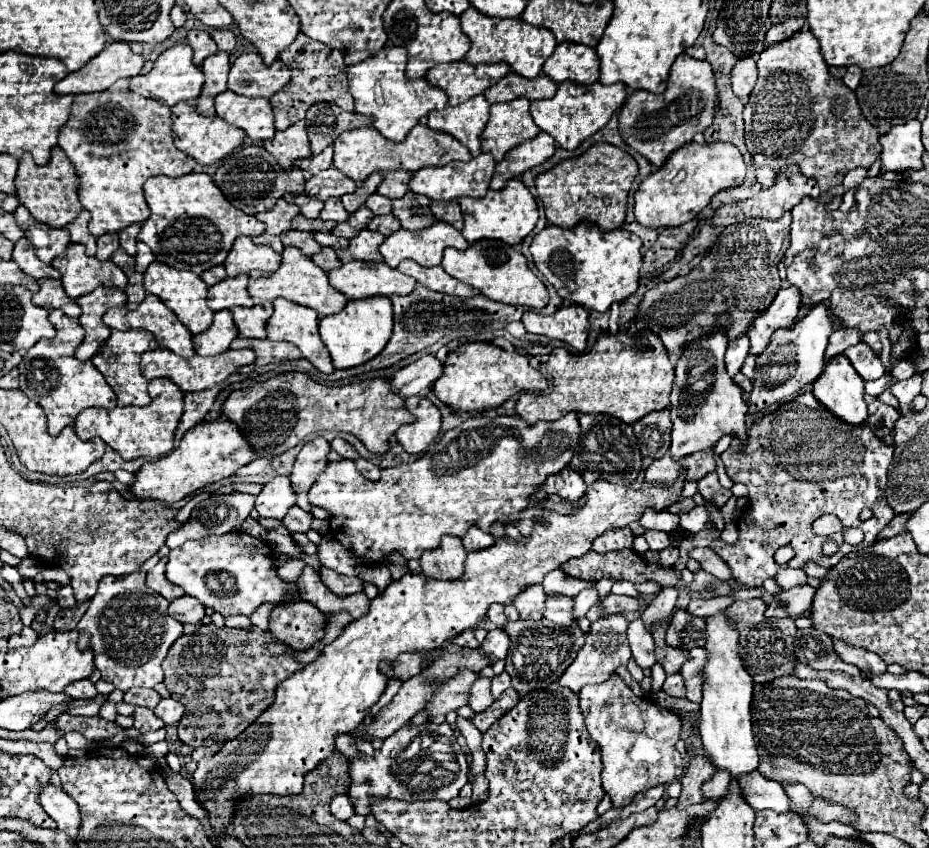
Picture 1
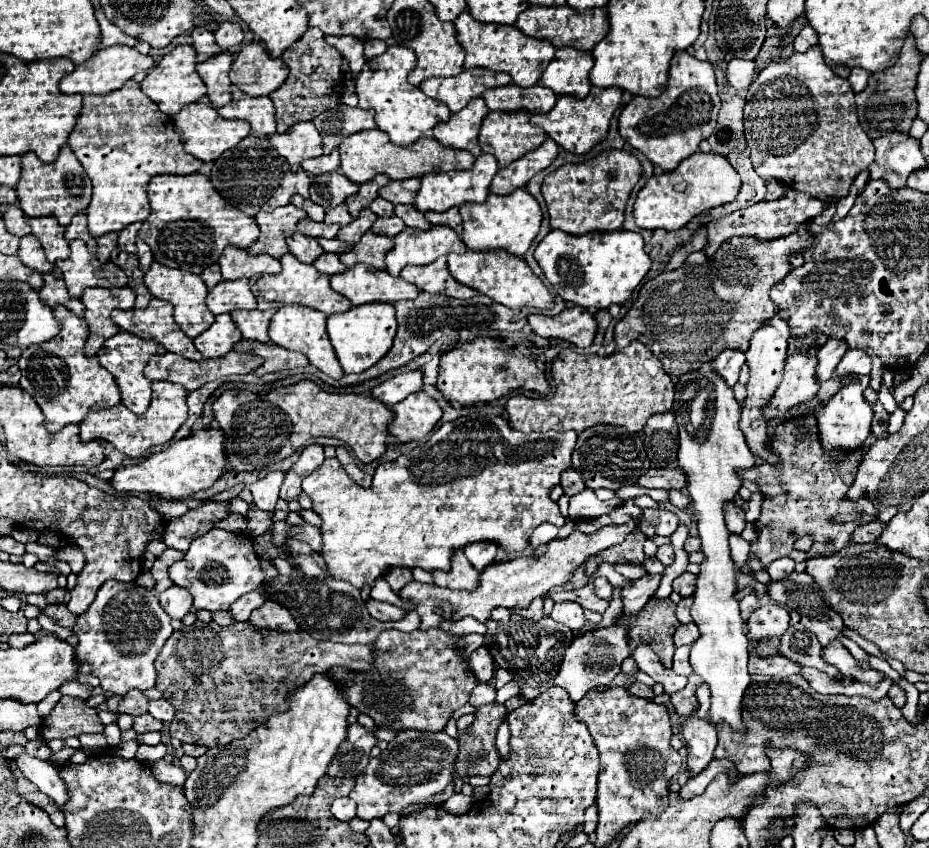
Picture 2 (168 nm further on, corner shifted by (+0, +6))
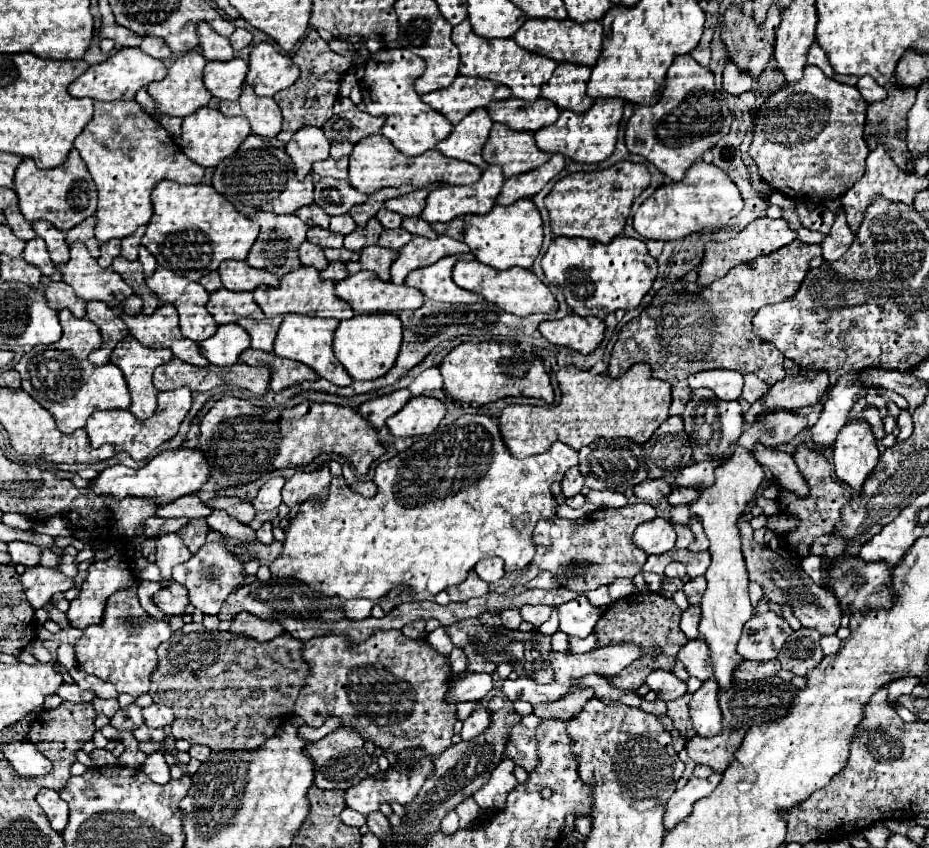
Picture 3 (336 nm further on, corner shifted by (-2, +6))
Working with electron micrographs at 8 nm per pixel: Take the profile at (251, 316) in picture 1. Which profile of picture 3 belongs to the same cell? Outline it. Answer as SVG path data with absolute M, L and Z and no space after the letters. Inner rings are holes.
M281 315L271 317L271 319L261 319L261 321L255 321L251 317L243 317L237 321L237 325L241 325L249 333L253 349L273 351L273 341L275 341L277 329L281 325L281 319L283 319Z

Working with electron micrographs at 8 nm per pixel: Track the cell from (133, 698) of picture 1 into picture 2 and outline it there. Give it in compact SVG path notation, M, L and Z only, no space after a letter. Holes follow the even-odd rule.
M133 689L133 691L129 691L127 695L123 695L123 699L121 699L117 711L135 717L135 715L143 715L143 713L147 713L147 705L149 705L149 699L147 699L141 691Z

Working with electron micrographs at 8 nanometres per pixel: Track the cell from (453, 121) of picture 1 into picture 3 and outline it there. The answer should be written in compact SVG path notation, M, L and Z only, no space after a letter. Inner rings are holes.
M475 109L475 111L471 111L471 115L463 117L463 121L459 121L453 127L451 135L447 139L439 141L435 145L435 149L451 159L467 161L467 163L473 163L473 165L485 169L487 163L481 157L481 149L487 141L491 125L493 125L493 121L487 115L487 111Z

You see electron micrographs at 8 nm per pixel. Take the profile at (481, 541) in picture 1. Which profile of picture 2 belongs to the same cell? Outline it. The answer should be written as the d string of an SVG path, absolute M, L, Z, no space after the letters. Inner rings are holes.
M471 543L465 547L465 555L477 571L483 571L485 567L489 567L489 563L495 563L497 545L495 543Z

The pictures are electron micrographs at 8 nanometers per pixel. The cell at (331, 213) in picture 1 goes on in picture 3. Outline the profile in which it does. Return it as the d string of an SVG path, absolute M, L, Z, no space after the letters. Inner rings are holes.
M347 213L347 215L339 215L339 217L333 217L333 219L331 219L331 225L329 225L331 231L337 231L337 233L341 233L341 235L349 235L355 227L357 227L357 225L355 225L355 221L351 219L349 213Z

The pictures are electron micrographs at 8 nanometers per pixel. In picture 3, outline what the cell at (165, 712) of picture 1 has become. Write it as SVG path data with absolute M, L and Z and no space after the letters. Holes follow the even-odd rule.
M149 705L143 709L143 719L145 719L145 725L149 727L167 727L173 723L173 709L167 707L167 705Z

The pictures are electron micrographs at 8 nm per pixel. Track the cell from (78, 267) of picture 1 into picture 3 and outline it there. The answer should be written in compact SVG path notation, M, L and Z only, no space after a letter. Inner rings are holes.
M81 243L71 245L71 259L57 265L63 281L73 287L75 295L83 301L105 301L107 305L117 305L121 299L129 297L133 289L123 281L113 269L103 269L97 259L93 259Z

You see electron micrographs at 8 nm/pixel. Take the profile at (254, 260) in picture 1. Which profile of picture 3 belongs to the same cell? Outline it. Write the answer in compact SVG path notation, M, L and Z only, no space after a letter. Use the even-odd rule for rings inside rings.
M227 259L219 267L219 275L225 289L231 291L253 291L257 285L279 285L279 277L267 269L255 269L247 261Z

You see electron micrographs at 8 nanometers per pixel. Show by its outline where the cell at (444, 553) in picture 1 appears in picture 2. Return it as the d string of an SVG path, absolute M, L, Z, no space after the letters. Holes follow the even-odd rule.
M457 551L451 559L453 567L449 573L445 571L433 571L435 585L447 587L447 589L463 589L463 591L473 591L477 589L479 583L479 571L467 561L463 551Z

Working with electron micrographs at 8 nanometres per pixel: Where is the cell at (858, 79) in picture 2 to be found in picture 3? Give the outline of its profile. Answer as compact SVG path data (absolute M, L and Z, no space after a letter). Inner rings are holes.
M861 77L859 83L857 83L857 89L861 91L863 99L869 101L869 103L871 101L881 101L887 95L887 89L881 87L881 85L877 85L875 79L871 79L871 77Z

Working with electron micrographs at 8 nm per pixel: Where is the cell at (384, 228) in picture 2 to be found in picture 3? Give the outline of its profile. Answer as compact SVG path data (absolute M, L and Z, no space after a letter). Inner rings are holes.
M403 227L399 229L385 229L379 237L379 245L381 247L391 247L391 249L401 249L407 241L411 241L413 235L409 231L405 231Z

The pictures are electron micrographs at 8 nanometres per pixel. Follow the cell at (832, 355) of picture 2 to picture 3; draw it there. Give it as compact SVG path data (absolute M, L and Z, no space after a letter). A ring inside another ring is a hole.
M799 371L797 375L787 373L785 379L775 383L769 393L751 405L745 413L745 421L755 421L759 411L777 411L777 409L799 409L807 405L815 405L821 395L829 387L829 373L827 371Z

